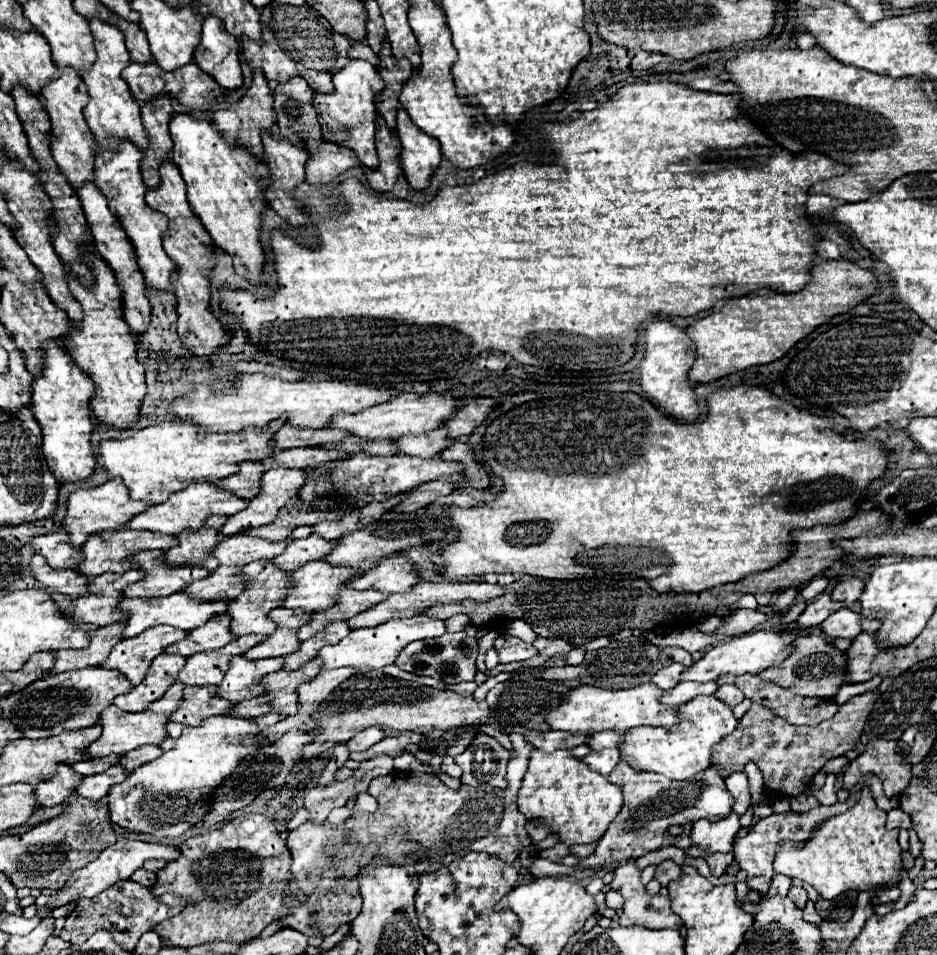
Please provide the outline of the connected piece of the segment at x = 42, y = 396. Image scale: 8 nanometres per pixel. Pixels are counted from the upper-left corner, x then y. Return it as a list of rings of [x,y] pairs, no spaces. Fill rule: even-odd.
[[[47,341],[45,349],[43,377],[33,379],[33,401],[31,411],[43,433],[43,455],[55,479],[59,483],[85,481],[95,473],[97,461],[91,449],[91,409],[89,397],[93,397],[93,381],[73,363],[69,353],[57,345],[57,341]]]

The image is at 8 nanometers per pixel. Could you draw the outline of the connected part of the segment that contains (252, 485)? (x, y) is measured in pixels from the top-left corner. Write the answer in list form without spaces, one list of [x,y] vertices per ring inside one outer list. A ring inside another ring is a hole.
[[[241,463],[239,473],[217,483],[221,489],[235,493],[241,499],[253,499],[261,491],[261,473],[267,469],[261,463]]]

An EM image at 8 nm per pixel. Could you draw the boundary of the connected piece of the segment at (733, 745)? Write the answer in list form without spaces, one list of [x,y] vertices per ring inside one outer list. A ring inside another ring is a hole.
[[[865,693],[865,695],[853,697],[839,707],[837,717],[823,721],[821,725],[815,725],[815,727],[787,725],[785,721],[781,721],[781,717],[775,717],[763,705],[751,705],[745,717],[737,723],[737,729],[729,737],[723,737],[713,747],[713,767],[717,767],[721,777],[727,777],[729,773],[743,771],[743,767],[749,761],[753,761],[763,773],[763,789],[767,793],[779,791],[783,795],[797,797],[811,789],[813,775],[829,759],[841,757],[857,745],[863,733],[863,725],[877,697],[879,697],[877,693]]]

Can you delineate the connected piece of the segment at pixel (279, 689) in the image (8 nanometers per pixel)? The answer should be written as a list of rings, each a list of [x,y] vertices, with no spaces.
[[[313,659],[305,663],[297,671],[275,671],[263,679],[267,693],[271,701],[271,709],[277,713],[287,713],[295,715],[299,711],[299,701],[297,701],[297,689],[305,681],[313,681],[321,673],[321,661]]]

